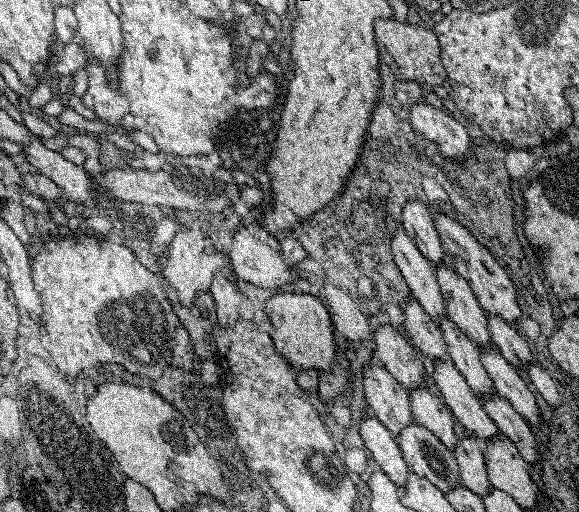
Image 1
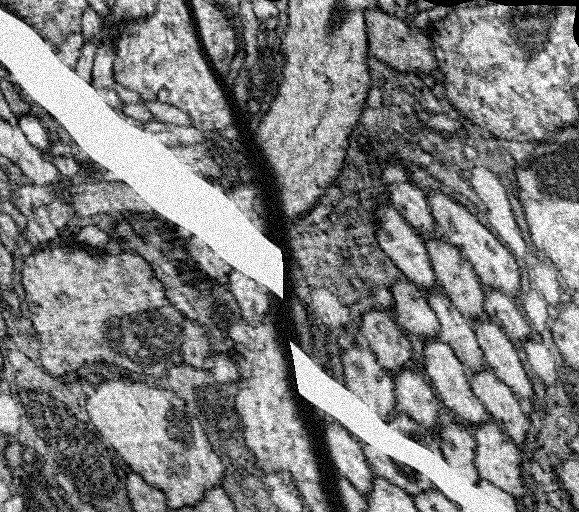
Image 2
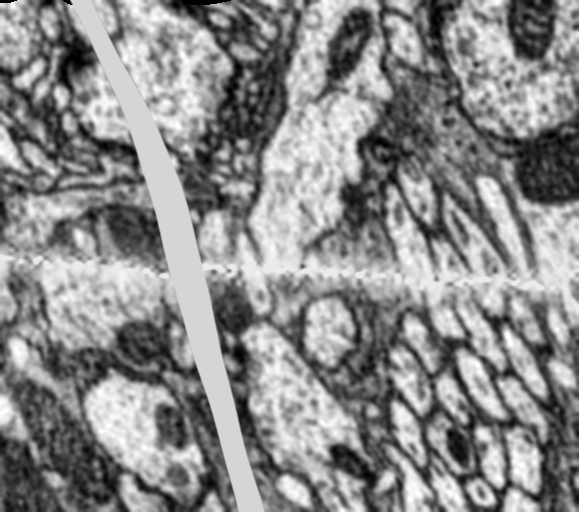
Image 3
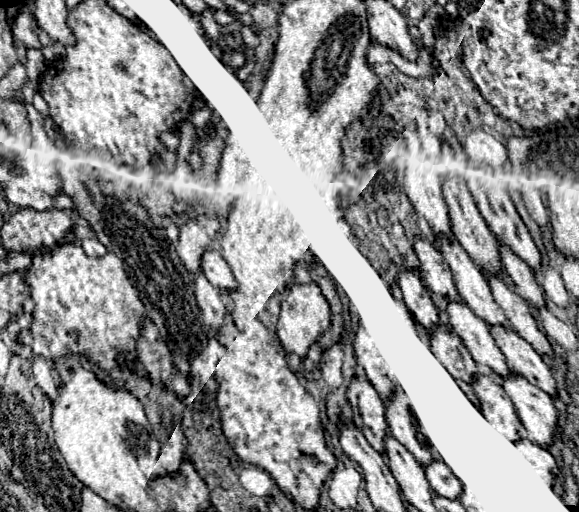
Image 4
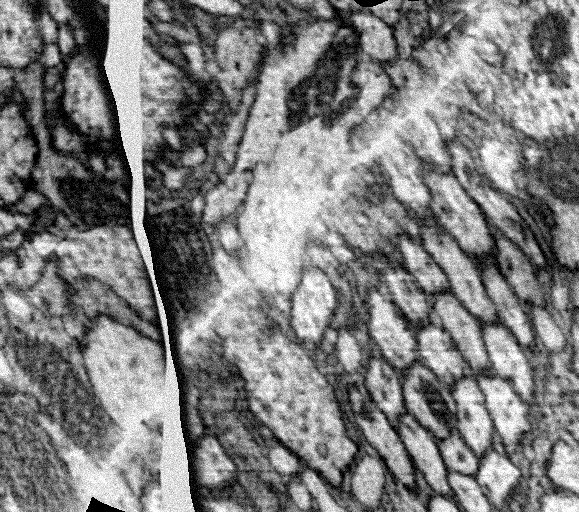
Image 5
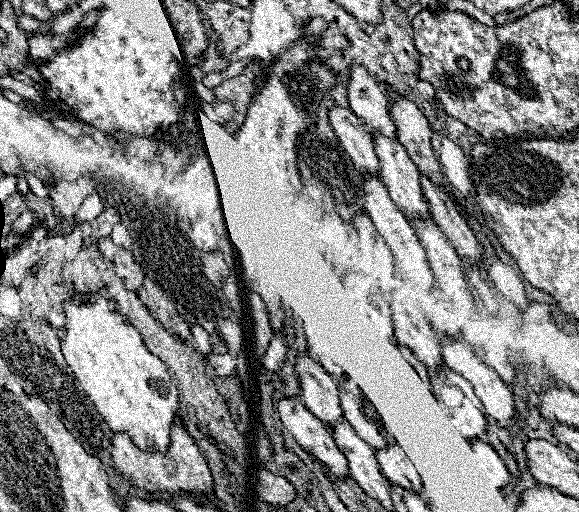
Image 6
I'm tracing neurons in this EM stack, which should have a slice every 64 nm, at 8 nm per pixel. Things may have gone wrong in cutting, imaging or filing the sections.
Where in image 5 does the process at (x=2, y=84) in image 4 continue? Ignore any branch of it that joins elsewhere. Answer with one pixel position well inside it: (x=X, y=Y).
(x=51, y=57)

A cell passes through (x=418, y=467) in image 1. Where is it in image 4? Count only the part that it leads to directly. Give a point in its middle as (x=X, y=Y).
(x=416, y=428)

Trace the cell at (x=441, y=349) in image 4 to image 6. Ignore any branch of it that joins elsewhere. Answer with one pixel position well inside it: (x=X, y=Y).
(x=410, y=329)

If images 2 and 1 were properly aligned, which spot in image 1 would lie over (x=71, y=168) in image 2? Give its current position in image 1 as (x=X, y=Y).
(x=74, y=157)

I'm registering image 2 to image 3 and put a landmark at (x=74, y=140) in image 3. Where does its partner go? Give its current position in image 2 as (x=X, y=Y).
(x=117, y=105)

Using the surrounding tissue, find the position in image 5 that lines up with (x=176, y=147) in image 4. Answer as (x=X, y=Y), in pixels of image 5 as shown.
(x=188, y=145)

